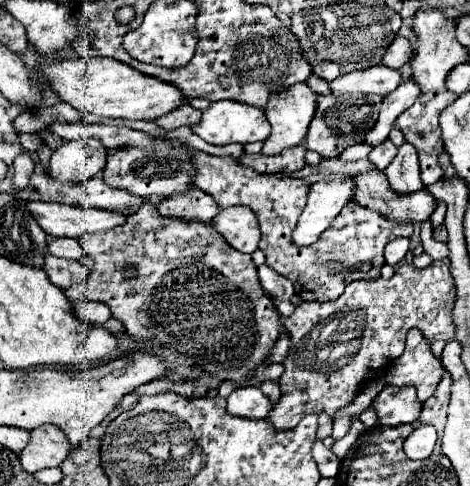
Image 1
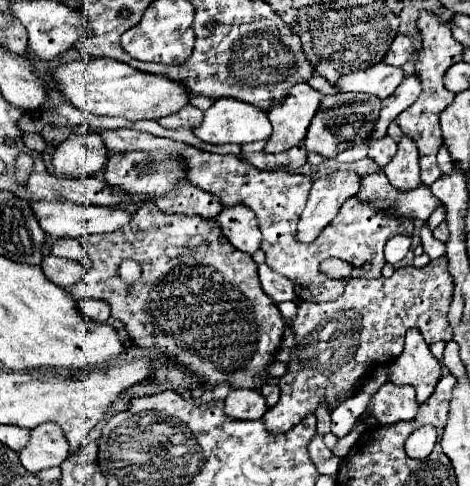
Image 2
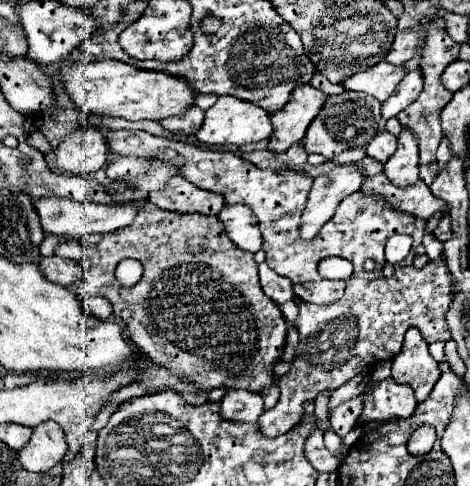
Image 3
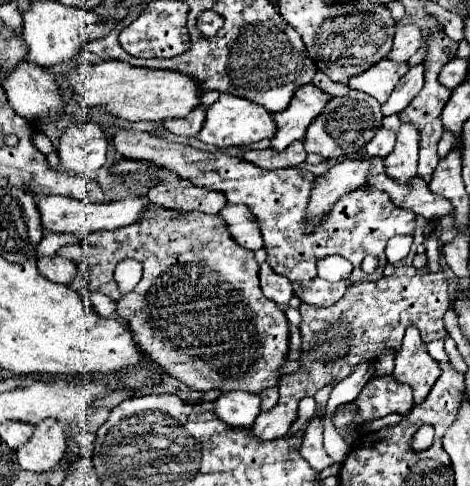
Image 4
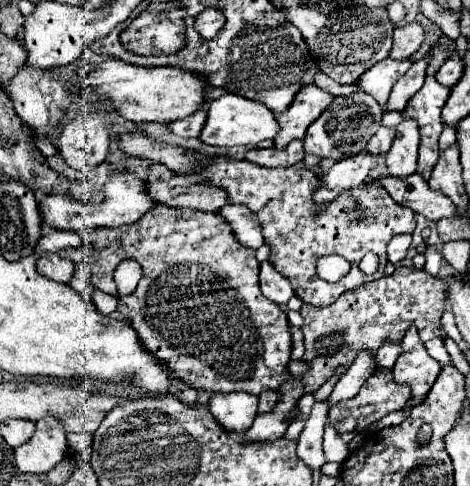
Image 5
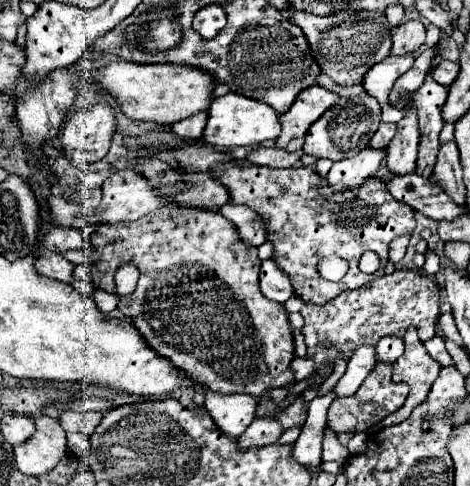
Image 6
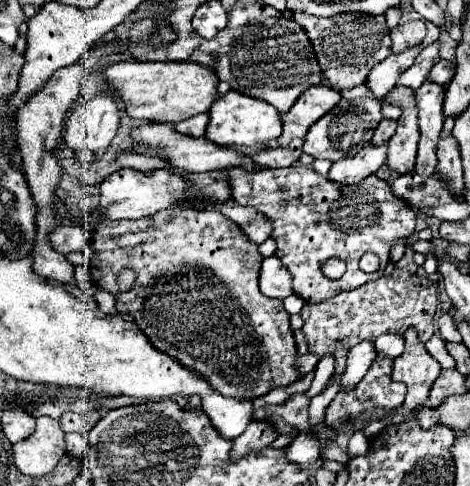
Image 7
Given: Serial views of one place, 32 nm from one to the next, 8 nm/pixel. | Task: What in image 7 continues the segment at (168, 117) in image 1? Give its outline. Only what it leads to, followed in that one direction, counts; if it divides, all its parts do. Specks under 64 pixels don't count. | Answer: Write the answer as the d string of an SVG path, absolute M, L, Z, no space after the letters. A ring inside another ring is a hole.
M196 114L188 120L182 120L182 124L174 124L174 130L184 136L200 138L200 136L204 136L206 126L208 126L208 114Z

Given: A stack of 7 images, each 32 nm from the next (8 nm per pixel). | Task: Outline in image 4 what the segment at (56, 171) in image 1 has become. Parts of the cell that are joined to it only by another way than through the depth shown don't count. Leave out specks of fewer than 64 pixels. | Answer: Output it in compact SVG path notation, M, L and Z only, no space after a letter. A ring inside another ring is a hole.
M84 120L78 126L70 126L58 144L60 166L76 174L90 174L104 166L108 152L108 136L102 126Z

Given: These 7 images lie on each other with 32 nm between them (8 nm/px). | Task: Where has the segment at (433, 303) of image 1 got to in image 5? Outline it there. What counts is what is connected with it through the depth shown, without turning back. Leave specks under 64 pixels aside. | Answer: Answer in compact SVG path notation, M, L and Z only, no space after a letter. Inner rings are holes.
M398 266L392 276L384 276L374 282L360 284L344 296L340 296L330 306L310 306L302 304L300 314L304 318L302 334L304 334L304 356L302 362L310 366L310 370L304 376L290 376L280 386L280 400L268 414L258 414L252 428L246 430L248 442L272 442L284 436L288 428L288 418L292 408L296 408L298 400L304 394L314 394L328 378L332 378L338 368L344 368L344 372L350 368L350 364L356 360L356 354L360 350L370 350L376 354L376 350L384 342L400 342L404 338L404 332L410 324L418 326L422 342L428 342L432 338L444 338L444 330L440 324L440 318L444 314L448 298L448 284L436 274L428 274L424 270Z

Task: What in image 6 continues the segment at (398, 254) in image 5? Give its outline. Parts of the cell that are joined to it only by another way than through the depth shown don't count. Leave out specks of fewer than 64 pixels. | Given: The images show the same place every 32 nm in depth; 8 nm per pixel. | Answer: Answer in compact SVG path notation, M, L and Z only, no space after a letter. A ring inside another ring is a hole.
M406 234L406 236L398 236L398 238L394 238L394 240L390 242L388 254L390 254L390 262L392 262L392 264L396 264L398 260L404 258L406 248L408 248L408 242L410 242L410 236L408 234Z

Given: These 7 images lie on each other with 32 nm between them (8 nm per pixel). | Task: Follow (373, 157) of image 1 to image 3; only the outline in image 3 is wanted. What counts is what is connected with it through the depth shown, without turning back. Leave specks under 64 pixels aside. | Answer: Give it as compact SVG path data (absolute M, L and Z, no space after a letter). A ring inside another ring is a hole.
M382 132L380 136L374 136L372 142L368 144L368 156L378 160L378 162L386 162L392 154L396 152L396 138L390 132Z

